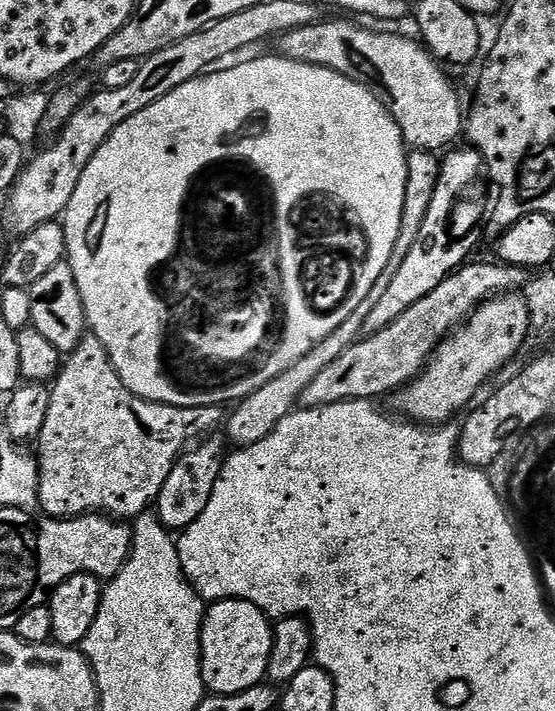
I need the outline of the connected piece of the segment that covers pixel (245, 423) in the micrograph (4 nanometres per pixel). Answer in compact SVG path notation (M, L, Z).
M409 151L408 165L406 166L406 202L402 202L402 226L398 229L398 239L394 242L393 252L390 253L390 263L383 267L378 282L374 282L374 286L363 293L365 295L364 301L359 301L356 304L354 314L350 314L350 318L346 318L346 322L338 325L328 336L320 336L315 341L317 344L309 352L303 353L301 351L292 366L286 366L286 370L269 375L262 386L258 386L244 400L239 401L231 409L233 412L227 413L228 436L226 435L226 440L233 449L254 446L254 442L262 442L262 438L266 438L266 434L270 434L274 430L274 426L278 426L278 422L282 422L282 418L297 411L302 398L302 390L306 390L306 386L310 386L312 379L325 366L330 366L330 362L334 362L334 358L340 357L346 349L361 339L366 317L374 311L374 306L378 306L382 294L386 294L386 286L390 286L394 274L398 274L398 269L402 266L406 254L410 254L410 249L413 248L414 241L422 230L422 221L426 219L426 214L430 210L430 201L434 198L434 186L438 186L440 162L441 157L435 152Z

